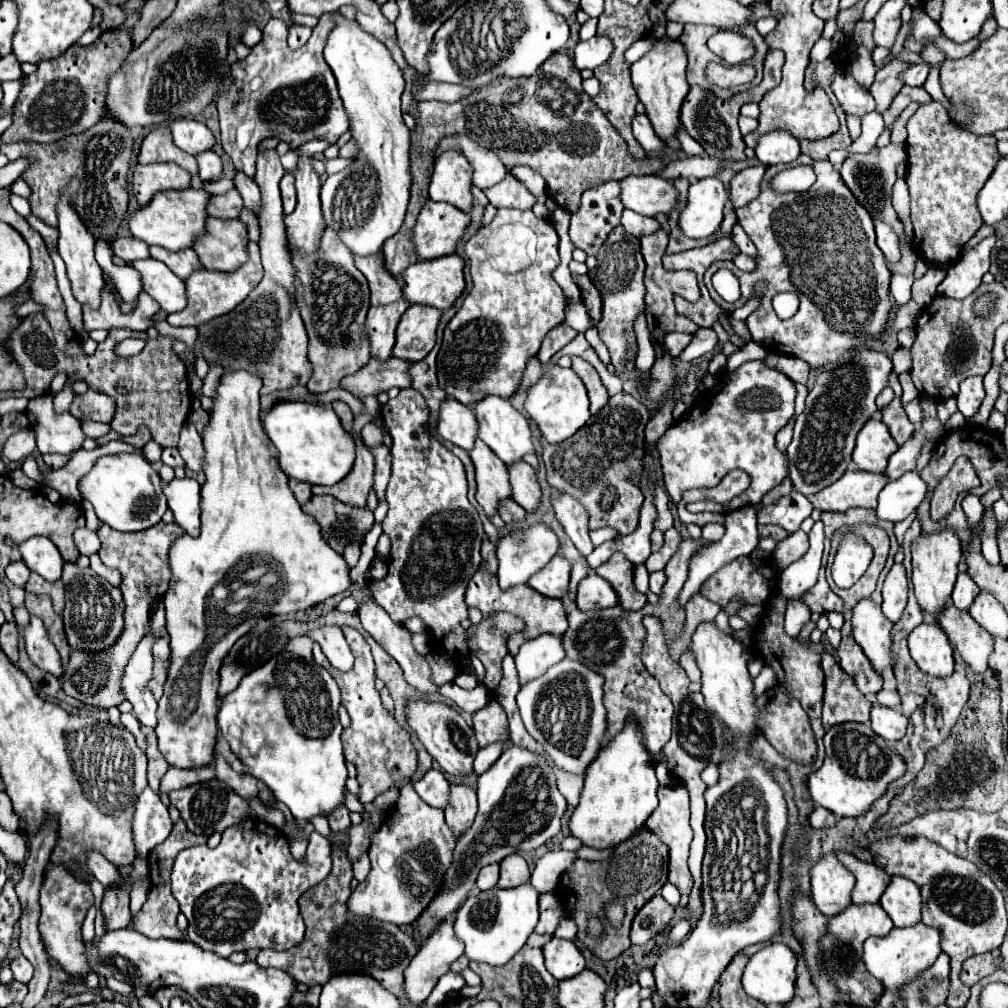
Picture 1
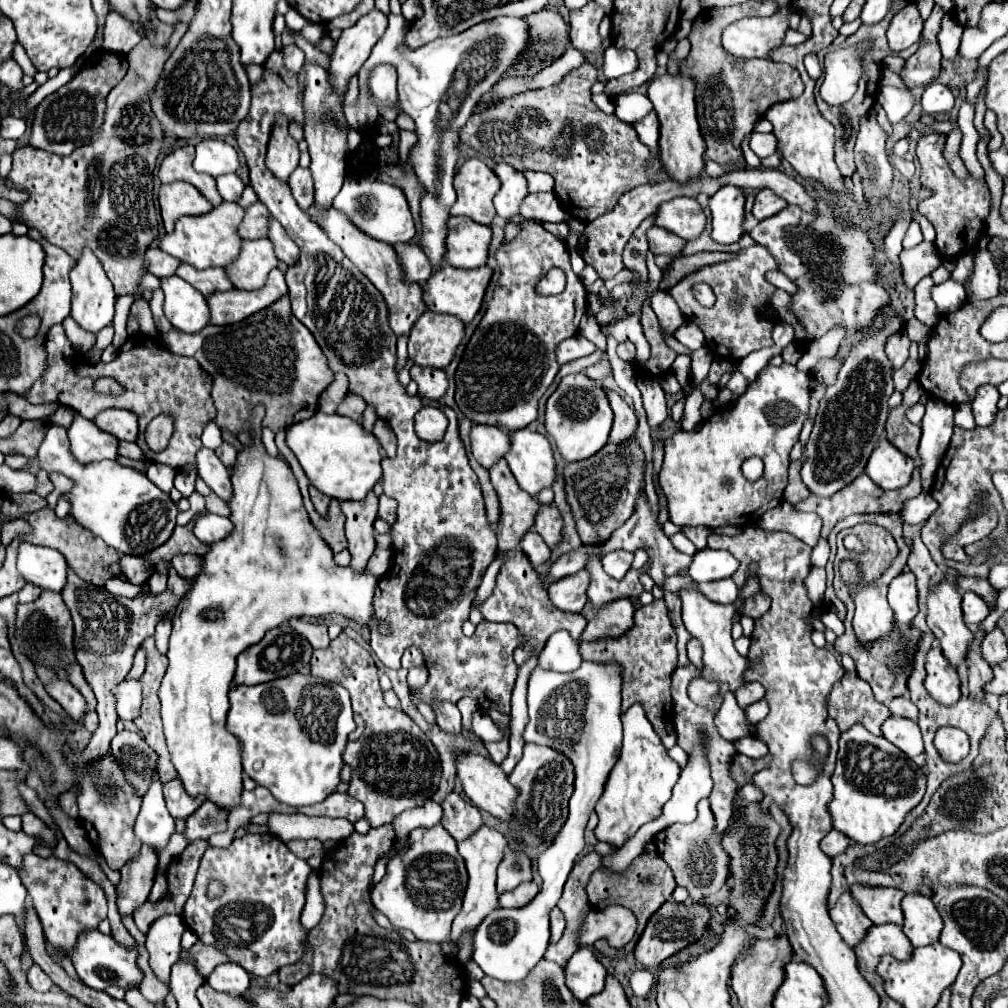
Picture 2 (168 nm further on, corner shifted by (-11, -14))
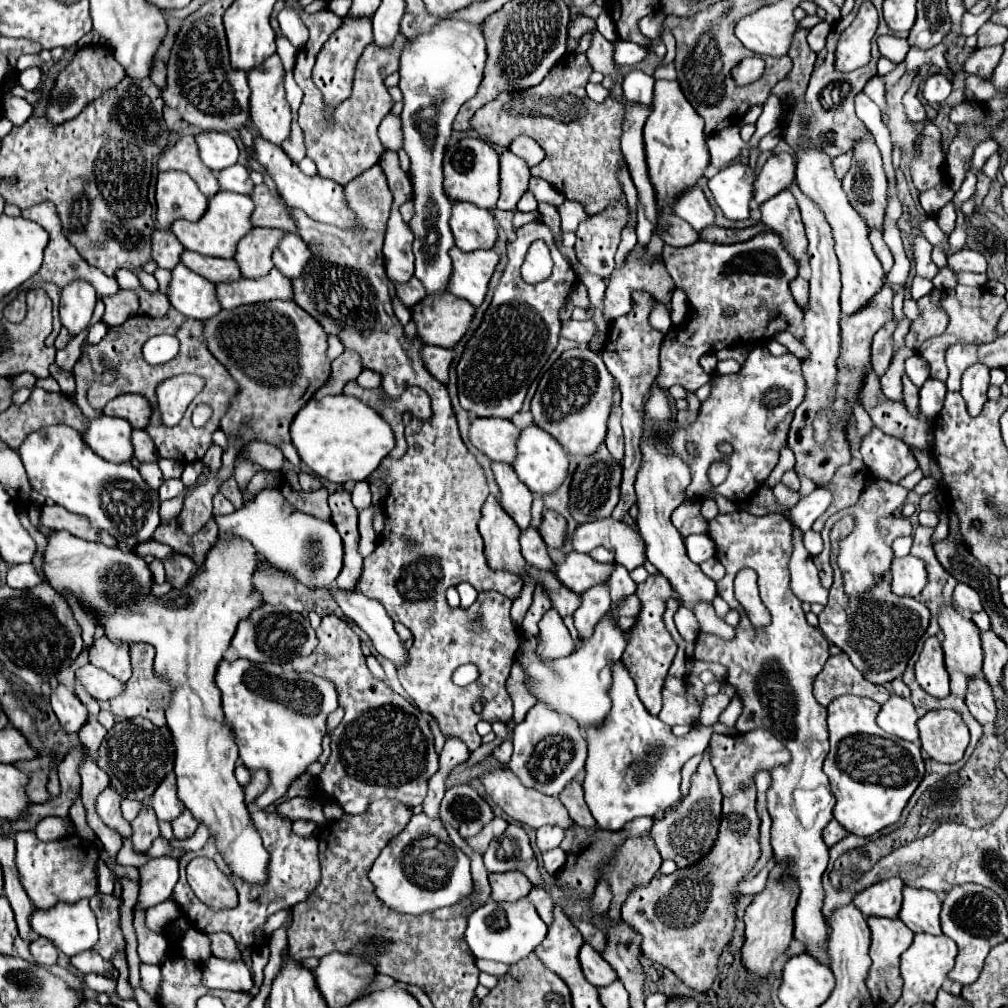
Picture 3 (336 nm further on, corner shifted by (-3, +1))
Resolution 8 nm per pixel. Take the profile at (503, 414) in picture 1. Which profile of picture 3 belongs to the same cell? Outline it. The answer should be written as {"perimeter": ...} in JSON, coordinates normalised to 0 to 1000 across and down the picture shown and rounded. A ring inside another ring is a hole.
{"perimeter":[[[527,422],[523,426],[517,428],[515,436],[513,436],[513,453],[509,457],[509,465],[513,469],[513,473],[529,487],[529,489],[547,489],[551,487],[559,475],[563,473],[563,451],[559,447],[559,443],[539,426],[535,426],[533,422]]]}

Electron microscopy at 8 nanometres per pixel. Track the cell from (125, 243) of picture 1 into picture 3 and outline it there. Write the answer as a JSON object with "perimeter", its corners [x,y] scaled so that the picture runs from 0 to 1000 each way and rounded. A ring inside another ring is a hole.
{"perimeter":[[[154,227],[152,239],[150,239],[150,255],[158,265],[172,267],[178,261],[178,255],[182,249],[184,249],[182,243],[170,229]]]}

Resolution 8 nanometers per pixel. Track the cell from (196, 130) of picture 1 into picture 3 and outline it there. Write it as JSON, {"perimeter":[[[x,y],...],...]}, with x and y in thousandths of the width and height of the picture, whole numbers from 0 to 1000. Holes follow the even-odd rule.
{"perimeter":[[[207,130],[193,134],[197,156],[209,170],[219,170],[227,164],[235,162],[237,148],[233,138],[221,130]]]}

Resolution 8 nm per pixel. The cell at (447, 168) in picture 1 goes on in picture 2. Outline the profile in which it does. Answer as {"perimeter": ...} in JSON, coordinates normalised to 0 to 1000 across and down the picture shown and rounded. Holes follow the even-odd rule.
{"perimeter":[[[465,157],[451,173],[453,200],[447,206],[447,214],[463,214],[475,222],[487,222],[493,214],[489,206],[489,194],[497,187],[491,171],[473,157]]]}

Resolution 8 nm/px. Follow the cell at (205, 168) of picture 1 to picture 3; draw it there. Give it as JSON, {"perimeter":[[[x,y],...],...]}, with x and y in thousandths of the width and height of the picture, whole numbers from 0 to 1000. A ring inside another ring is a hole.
{"perimeter":[[[233,162],[233,164],[225,166],[225,168],[219,168],[215,172],[215,180],[217,180],[217,186],[221,189],[247,193],[249,188],[251,188],[251,180],[247,178],[247,170],[237,162]]]}

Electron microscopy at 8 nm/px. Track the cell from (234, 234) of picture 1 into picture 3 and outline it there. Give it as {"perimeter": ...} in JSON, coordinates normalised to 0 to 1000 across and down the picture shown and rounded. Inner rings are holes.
{"perimeter":[[[255,225],[251,231],[245,231],[235,243],[231,257],[235,259],[241,275],[261,275],[271,267],[269,251],[281,235],[279,227],[263,227]]]}

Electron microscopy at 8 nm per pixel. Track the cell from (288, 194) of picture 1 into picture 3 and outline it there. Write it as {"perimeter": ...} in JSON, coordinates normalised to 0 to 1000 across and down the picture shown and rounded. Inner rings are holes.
{"perimeter":[[[291,122],[291,128],[289,128],[289,136],[285,140],[281,140],[281,150],[287,154],[287,158],[291,162],[297,162],[301,156],[303,156],[303,144],[301,144],[301,132],[297,128],[295,122]]]}

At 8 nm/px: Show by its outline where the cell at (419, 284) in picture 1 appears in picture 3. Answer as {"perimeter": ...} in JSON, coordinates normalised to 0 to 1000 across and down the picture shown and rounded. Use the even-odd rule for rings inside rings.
{"perimeter":[[[453,245],[447,249],[449,271],[445,275],[443,289],[451,295],[463,297],[469,305],[475,305],[483,291],[483,281],[495,261],[495,253],[487,249],[467,249],[461,251]]]}

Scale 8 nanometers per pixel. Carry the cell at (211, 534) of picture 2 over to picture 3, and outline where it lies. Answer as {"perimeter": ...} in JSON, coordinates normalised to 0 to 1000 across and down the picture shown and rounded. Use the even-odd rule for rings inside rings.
{"perimeter":[[[269,485],[257,489],[253,497],[241,501],[229,511],[213,511],[211,513],[219,529],[231,529],[241,535],[247,535],[251,543],[281,568],[293,572],[299,580],[307,584],[318,584],[334,574],[340,557],[340,541],[338,532],[329,519],[314,517],[309,511],[297,509],[291,505],[279,491],[279,487]],[[313,553],[316,559],[311,559]]]}

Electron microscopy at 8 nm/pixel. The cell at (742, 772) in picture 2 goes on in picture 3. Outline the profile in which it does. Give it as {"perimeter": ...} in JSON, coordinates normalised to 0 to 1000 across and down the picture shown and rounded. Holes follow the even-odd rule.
{"perimeter":[[[759,723],[731,729],[707,727],[703,743],[717,787],[717,811],[709,840],[693,856],[672,862],[668,868],[652,866],[642,880],[628,882],[616,904],[616,912],[636,928],[638,947],[666,961],[693,985],[699,985],[711,969],[713,945],[723,936],[729,920],[727,882],[753,850],[753,809],[749,805],[751,785],[747,769],[783,755],[779,739]]]}

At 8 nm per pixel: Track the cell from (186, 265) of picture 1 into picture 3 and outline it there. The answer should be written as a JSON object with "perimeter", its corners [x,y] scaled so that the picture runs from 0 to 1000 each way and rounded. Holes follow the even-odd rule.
{"perimeter":[[[184,249],[180,255],[180,261],[188,265],[189,269],[199,271],[199,275],[203,275],[209,281],[233,279],[239,275],[237,265],[231,257],[213,257],[213,255],[193,251],[193,249]]]}

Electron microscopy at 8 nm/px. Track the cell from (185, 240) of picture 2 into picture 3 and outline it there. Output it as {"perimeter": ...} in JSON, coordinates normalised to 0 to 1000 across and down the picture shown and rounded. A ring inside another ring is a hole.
{"perimeter":[[[217,189],[213,195],[207,197],[207,205],[197,219],[176,217],[176,219],[172,219],[172,223],[168,227],[188,249],[195,249],[195,251],[209,253],[209,255],[229,257],[237,237],[243,235],[251,227],[249,219],[247,219],[251,207],[253,207],[253,203],[251,203],[249,195],[241,195],[241,193],[229,191],[229,189]]]}

